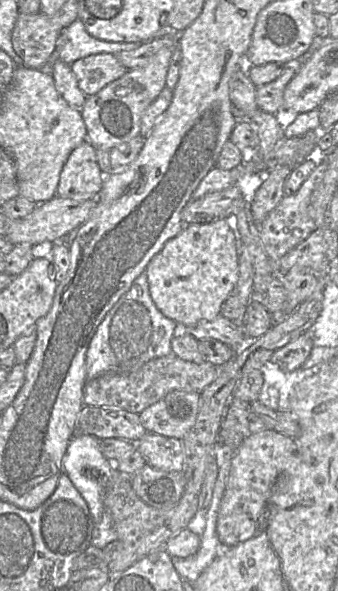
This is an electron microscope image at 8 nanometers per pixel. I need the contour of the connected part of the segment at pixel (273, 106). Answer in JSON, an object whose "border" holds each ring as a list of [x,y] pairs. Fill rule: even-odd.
{"border":[[[298,61],[284,65],[285,70],[280,77],[256,89],[258,109],[268,114],[275,115],[280,111],[284,103],[283,95],[285,88],[302,66]]]}

